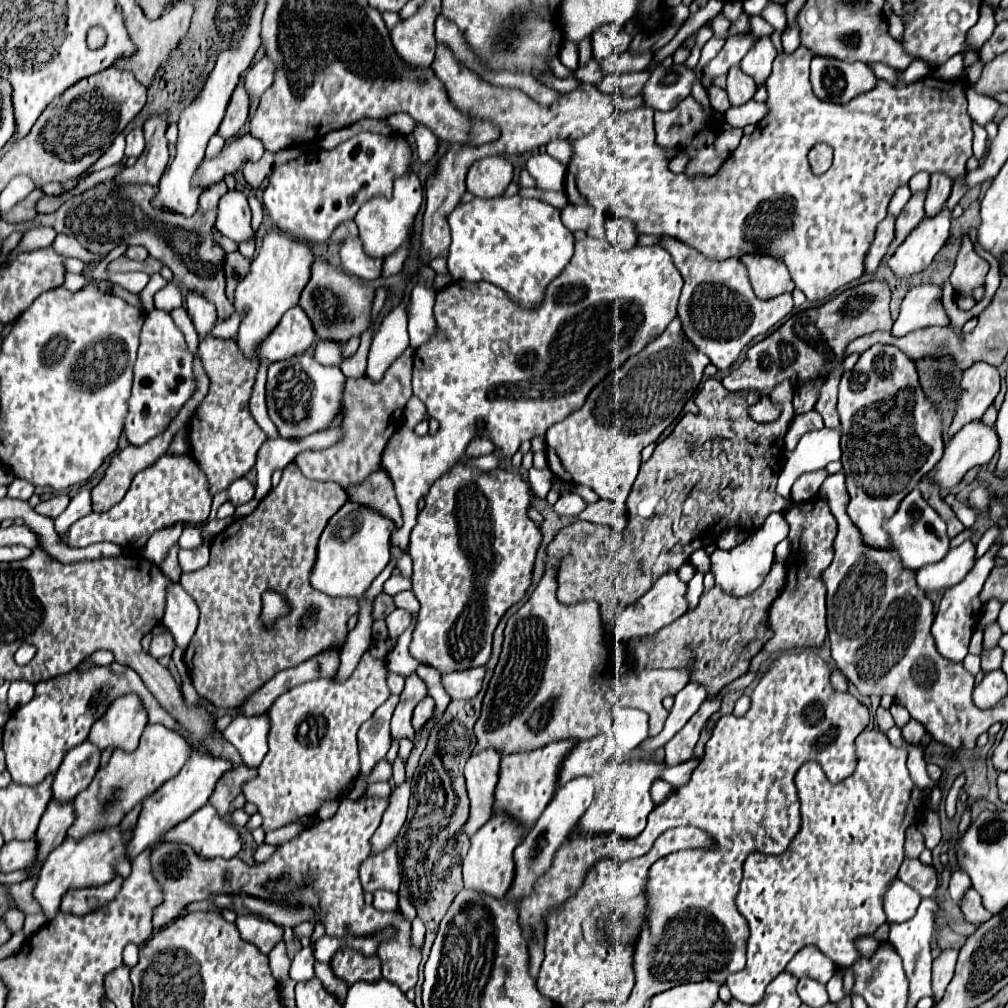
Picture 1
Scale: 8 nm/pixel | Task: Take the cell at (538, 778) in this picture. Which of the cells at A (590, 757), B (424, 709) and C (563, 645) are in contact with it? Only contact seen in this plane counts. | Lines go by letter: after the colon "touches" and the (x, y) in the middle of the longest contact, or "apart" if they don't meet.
A: touches (563, 762)
B: apart
C: touches (541, 747)

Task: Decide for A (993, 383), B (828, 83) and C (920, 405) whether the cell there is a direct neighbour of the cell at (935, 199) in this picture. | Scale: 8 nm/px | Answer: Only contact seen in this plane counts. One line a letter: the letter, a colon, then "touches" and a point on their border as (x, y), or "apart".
A: apart
B: apart
C: apart

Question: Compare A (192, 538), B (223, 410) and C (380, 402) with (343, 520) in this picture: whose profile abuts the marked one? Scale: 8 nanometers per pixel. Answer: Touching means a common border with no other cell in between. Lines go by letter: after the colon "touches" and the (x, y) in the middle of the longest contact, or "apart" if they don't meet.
A: apart
B: apart
C: apart

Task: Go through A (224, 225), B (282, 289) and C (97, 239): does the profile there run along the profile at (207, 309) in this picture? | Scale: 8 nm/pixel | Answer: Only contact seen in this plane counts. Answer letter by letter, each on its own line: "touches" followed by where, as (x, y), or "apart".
A: apart
B: apart
C: touches (208, 298)

